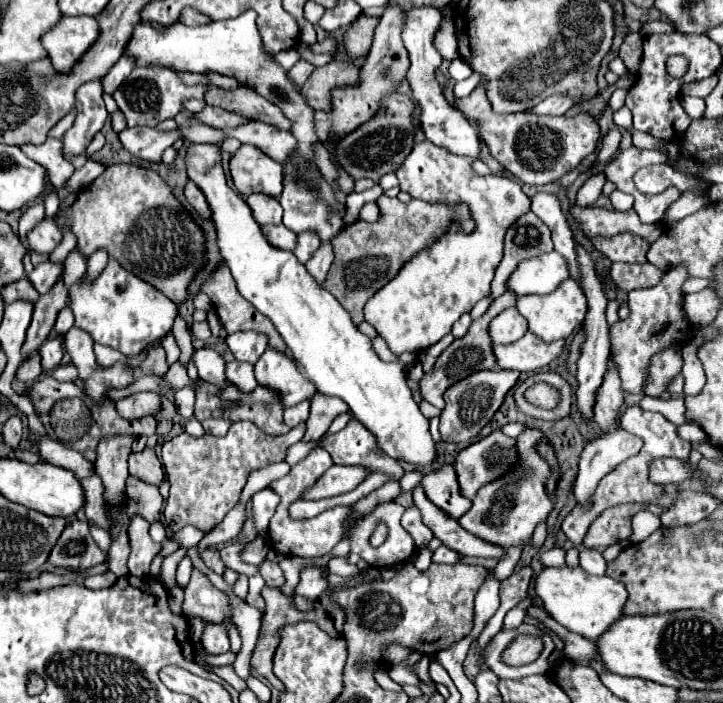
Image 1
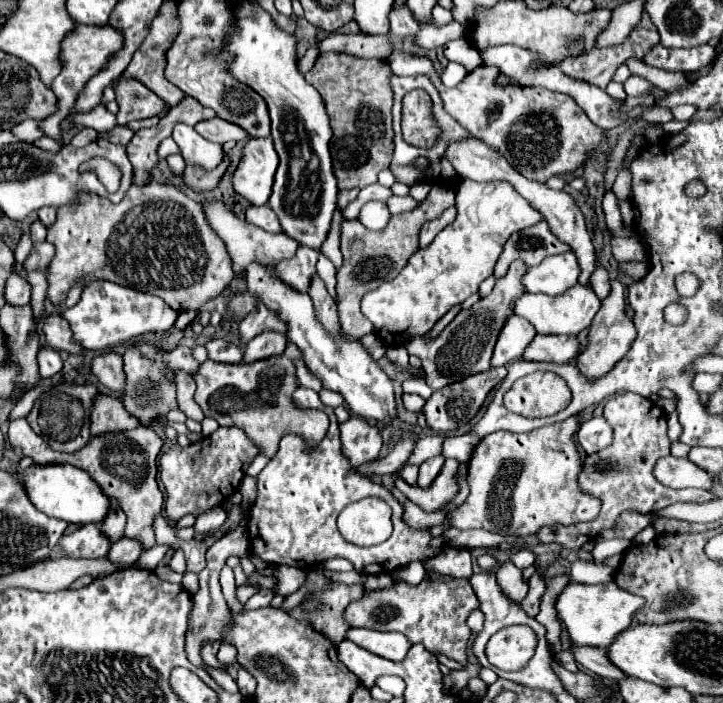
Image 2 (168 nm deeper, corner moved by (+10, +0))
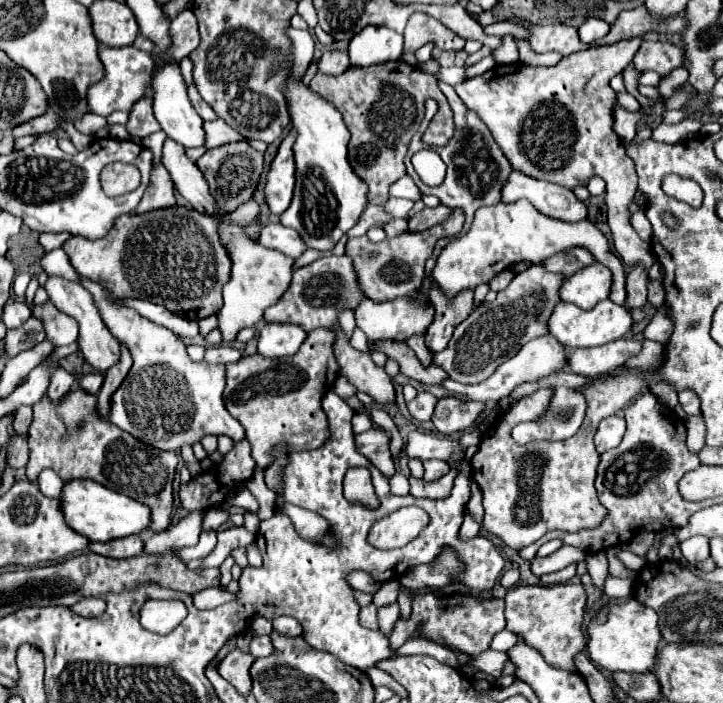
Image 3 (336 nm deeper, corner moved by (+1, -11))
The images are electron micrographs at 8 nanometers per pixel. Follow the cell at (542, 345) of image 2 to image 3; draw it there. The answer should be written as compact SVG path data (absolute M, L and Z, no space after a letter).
M619 339L615 343L591 347L591 349L573 349L567 353L567 365L573 373L579 375L599 375L623 365L631 355L639 351L641 341Z

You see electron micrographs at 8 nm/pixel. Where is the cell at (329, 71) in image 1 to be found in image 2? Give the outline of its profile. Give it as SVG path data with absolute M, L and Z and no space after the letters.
M322 52L314 68L306 72L306 80L318 88L330 114L334 132L330 152L340 190L374 184L378 180L378 172L386 170L392 162L394 92L390 86L390 76L392 72L386 60L366 60L346 52Z

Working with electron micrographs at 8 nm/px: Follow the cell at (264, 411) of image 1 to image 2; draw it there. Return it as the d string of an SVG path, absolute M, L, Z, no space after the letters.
M296 344L286 346L286 352L282 356L270 356L266 360L256 360L254 364L218 364L214 360L206 360L198 372L198 376L194 376L196 380L196 402L202 408L202 412L210 418L214 418L220 426L238 426L244 428L244 432L248 434L248 438L258 446L260 454L272 458L274 452L278 450L278 442L282 436L286 434L298 434L304 438L306 442L306 452L310 452L328 432L328 416L320 410L306 410L306 408L298 408L292 402L292 392L298 388L298 380L296 380L296 364L294 360L300 358L302 352L298 352Z

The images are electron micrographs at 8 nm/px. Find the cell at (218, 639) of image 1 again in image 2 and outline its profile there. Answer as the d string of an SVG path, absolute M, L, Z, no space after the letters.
M208 642L208 644L202 648L202 658L204 658L204 662L206 662L208 666L214 666L214 668L228 668L226 664L218 662L218 658L216 658L218 648L220 648L218 642Z

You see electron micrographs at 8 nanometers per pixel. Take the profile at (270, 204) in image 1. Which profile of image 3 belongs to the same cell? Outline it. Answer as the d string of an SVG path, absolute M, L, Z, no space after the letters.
M267 223L261 229L259 243L269 247L269 249L277 249L277 251L293 257L293 259L297 259L307 249L307 245L301 241L299 233L291 227L281 225L281 223Z

